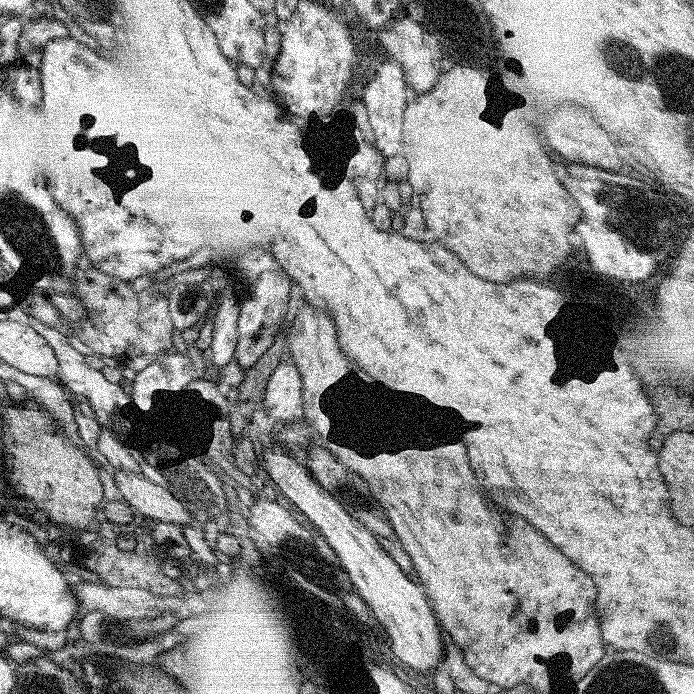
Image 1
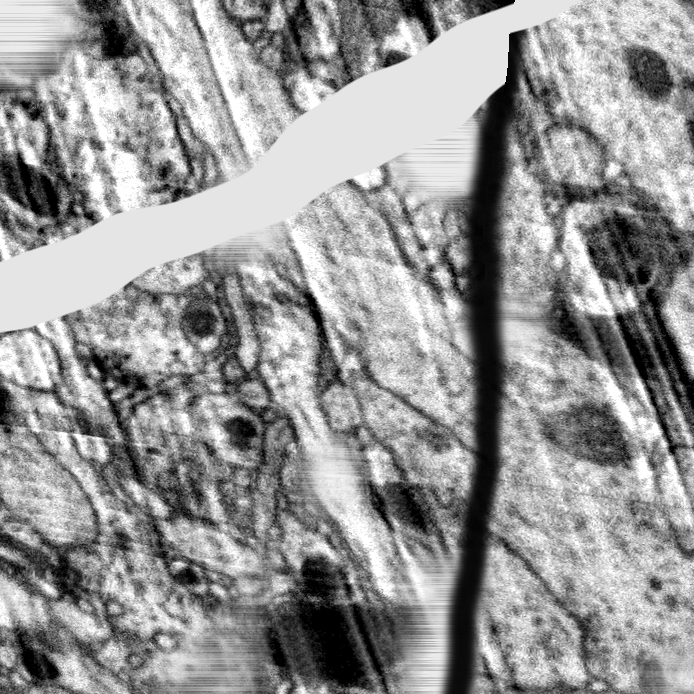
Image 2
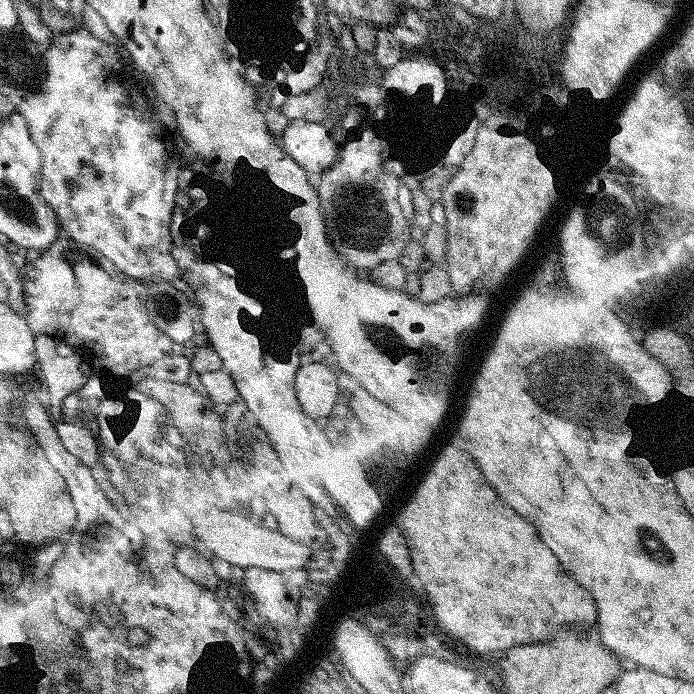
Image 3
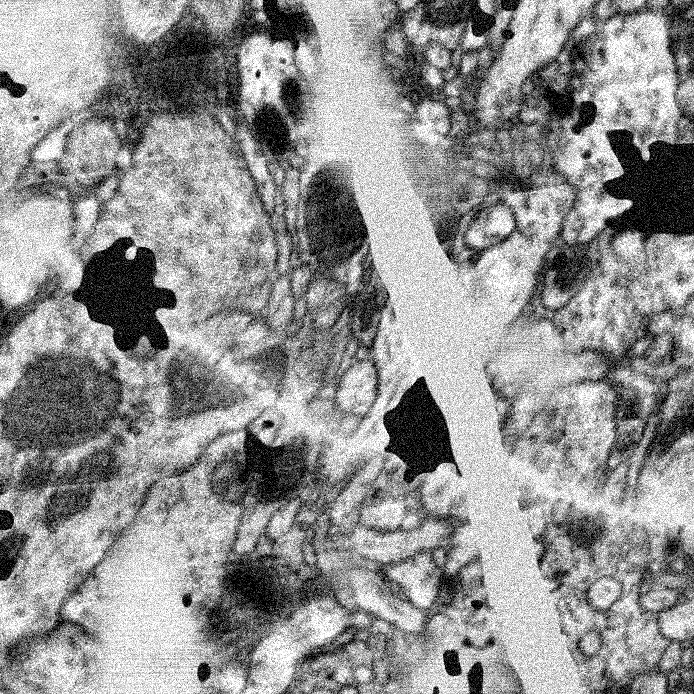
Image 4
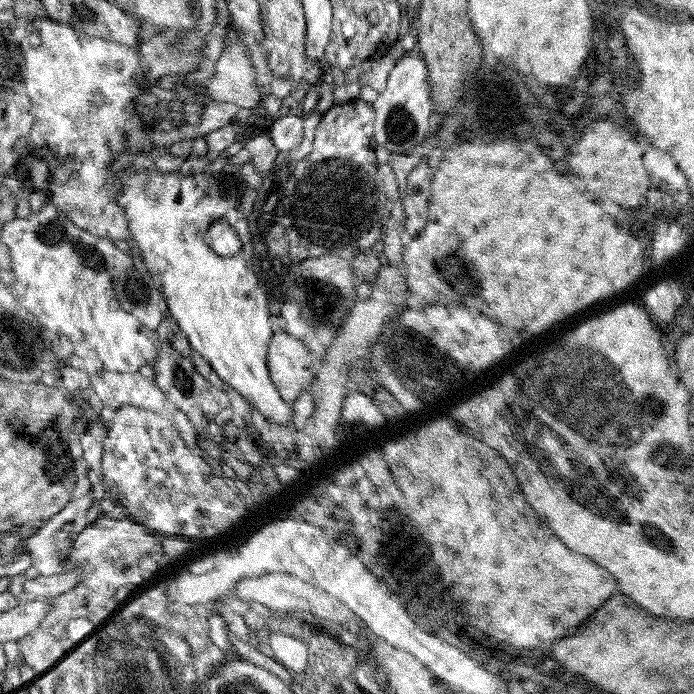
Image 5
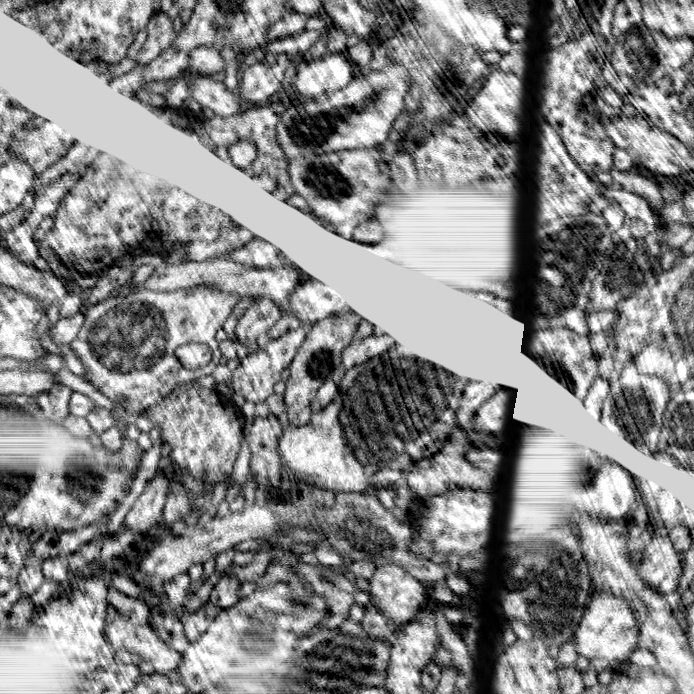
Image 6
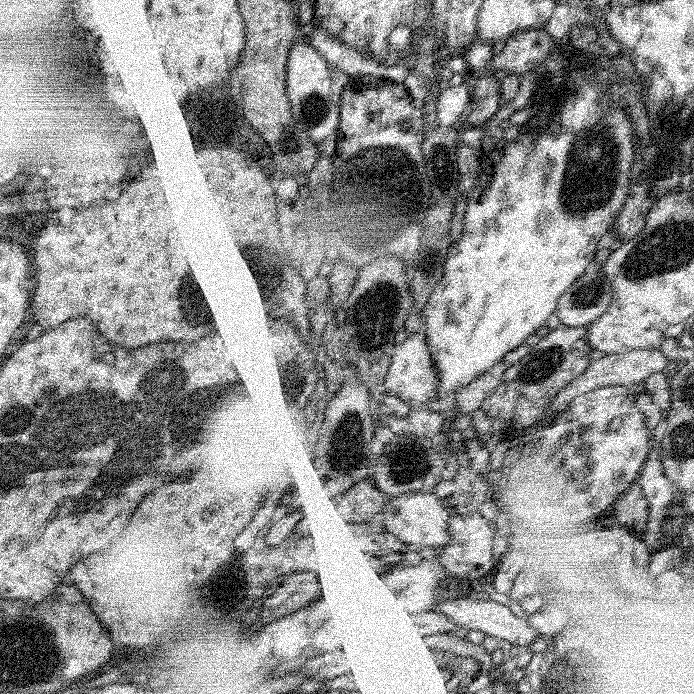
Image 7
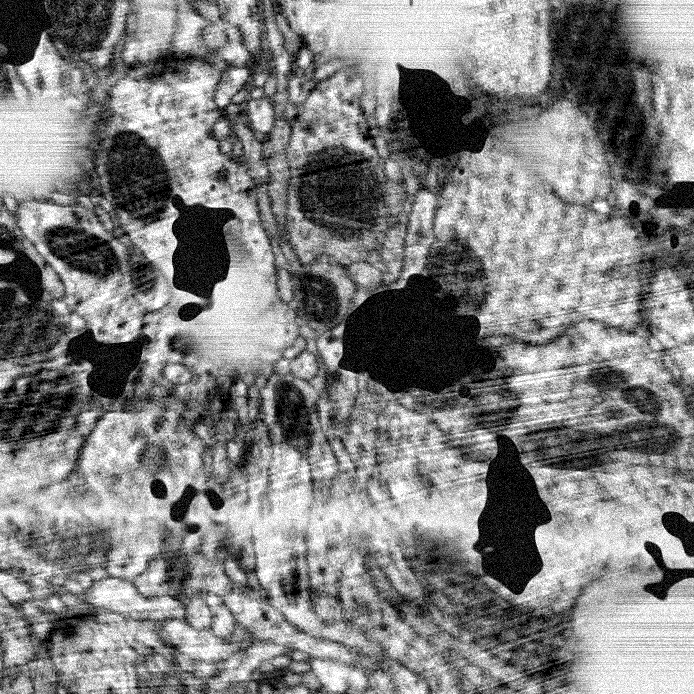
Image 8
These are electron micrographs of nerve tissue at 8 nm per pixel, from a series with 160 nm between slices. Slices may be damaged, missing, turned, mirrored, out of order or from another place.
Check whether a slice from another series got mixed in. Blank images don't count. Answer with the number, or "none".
6

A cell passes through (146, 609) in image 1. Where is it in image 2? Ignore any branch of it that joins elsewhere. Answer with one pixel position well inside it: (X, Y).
(85, 628)

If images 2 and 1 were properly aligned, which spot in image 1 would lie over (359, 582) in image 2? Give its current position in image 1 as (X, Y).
(343, 574)

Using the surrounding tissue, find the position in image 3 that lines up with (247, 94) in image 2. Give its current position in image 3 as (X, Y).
(251, 137)

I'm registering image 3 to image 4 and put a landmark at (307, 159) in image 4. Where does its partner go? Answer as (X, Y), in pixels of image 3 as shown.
(394, 168)

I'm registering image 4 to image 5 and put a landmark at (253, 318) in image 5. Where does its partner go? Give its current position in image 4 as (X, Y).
(390, 338)

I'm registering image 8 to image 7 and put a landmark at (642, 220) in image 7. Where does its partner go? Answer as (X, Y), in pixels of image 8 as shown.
(105, 224)

